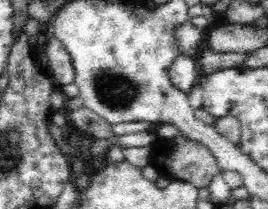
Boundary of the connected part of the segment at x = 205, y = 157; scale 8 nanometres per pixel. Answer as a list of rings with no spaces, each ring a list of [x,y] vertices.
[[[177,135],[177,137],[173,137],[173,139],[157,144],[157,146],[153,148],[150,163],[152,163],[162,175],[166,175],[170,179],[191,182],[197,189],[208,187],[213,177],[219,173],[218,161],[213,155],[213,152],[202,143],[189,141],[182,135]]]

